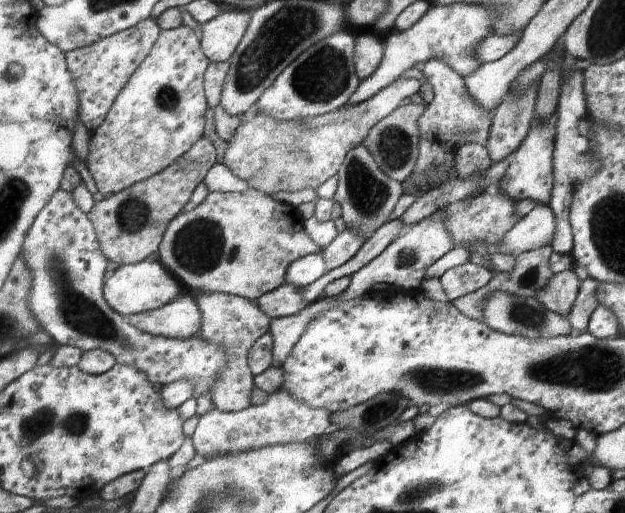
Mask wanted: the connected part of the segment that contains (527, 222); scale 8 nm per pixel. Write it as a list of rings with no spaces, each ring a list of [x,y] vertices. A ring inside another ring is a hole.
[[[548,205],[534,206],[526,216],[519,218],[519,222],[515,224],[515,227],[512,228],[511,231],[508,231],[507,234],[504,235],[504,238],[500,240],[500,244],[498,244],[498,248],[492,250],[498,250],[502,252],[502,254],[512,254],[516,256],[522,252],[542,248],[543,246],[546,246],[546,244],[552,244],[554,234],[556,234],[556,218],[554,218],[552,209]]]

